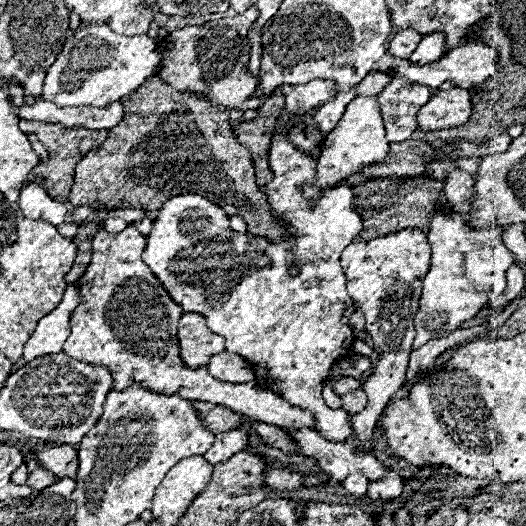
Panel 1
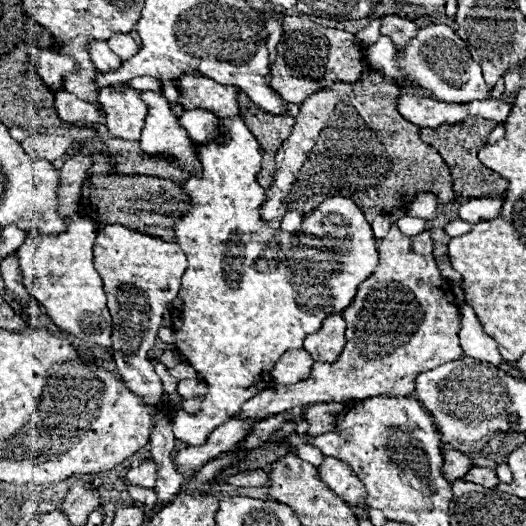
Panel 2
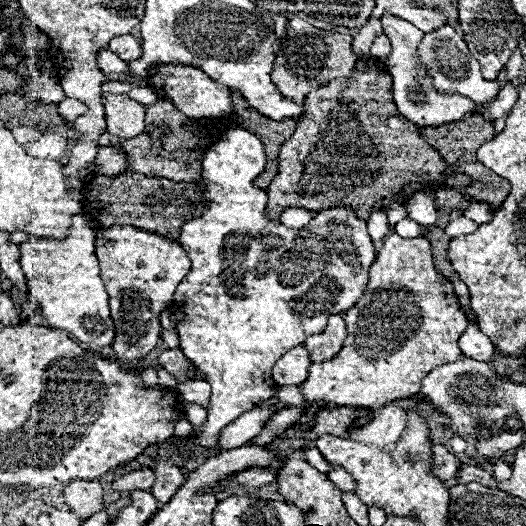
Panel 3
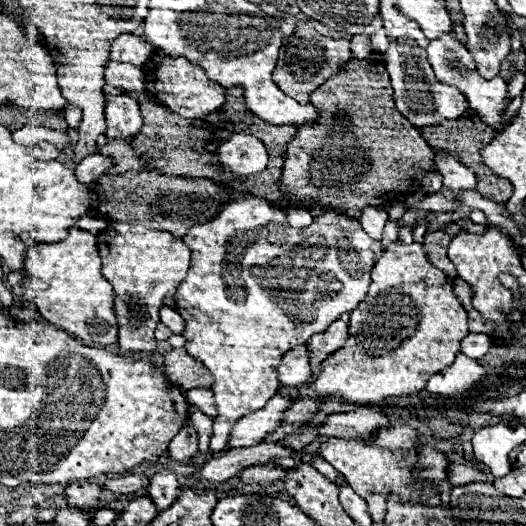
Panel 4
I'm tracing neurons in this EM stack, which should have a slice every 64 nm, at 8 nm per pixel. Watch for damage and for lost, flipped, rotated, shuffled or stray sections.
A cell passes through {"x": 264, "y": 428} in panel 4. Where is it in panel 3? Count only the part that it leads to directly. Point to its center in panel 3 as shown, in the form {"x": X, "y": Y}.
{"x": 241, "y": 432}

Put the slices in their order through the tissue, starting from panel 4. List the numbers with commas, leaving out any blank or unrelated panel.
4, 3, 2, 1

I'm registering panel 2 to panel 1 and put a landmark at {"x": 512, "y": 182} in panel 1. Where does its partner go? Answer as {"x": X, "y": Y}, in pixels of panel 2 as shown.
{"x": 13, "y": 182}

